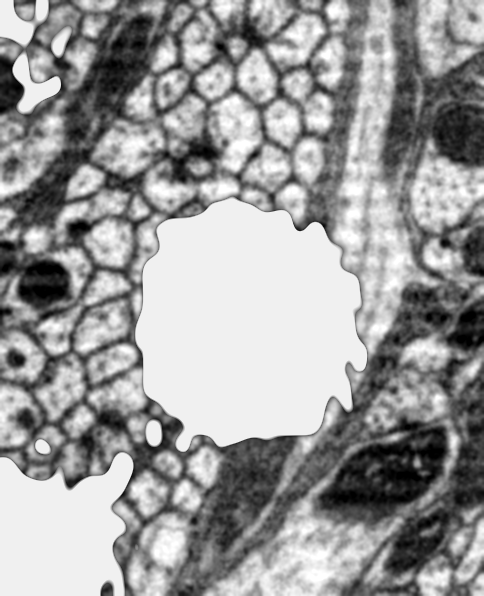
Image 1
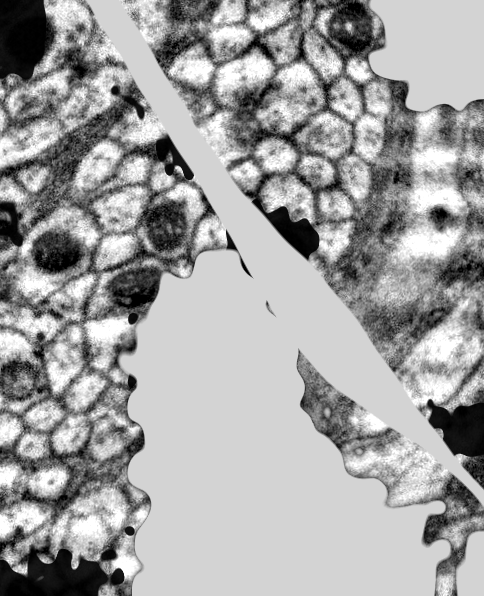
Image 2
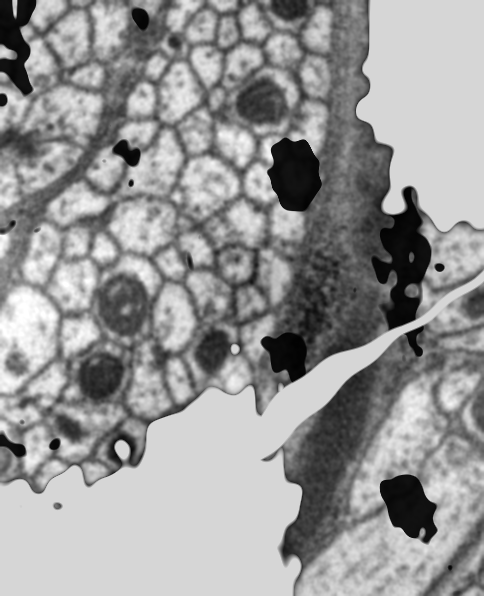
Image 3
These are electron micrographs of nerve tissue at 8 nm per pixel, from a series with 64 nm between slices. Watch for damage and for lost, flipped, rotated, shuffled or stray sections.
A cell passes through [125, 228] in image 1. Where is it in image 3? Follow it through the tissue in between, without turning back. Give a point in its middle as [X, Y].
[75, 286]

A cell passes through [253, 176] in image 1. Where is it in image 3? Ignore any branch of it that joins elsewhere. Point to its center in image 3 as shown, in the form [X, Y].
[245, 225]

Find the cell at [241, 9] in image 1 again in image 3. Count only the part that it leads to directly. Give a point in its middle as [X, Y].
[209, 61]

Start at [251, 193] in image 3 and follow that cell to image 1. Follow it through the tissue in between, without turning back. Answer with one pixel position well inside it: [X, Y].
[284, 121]

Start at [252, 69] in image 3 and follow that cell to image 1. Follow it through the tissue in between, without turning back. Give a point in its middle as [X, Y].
[271, 9]

